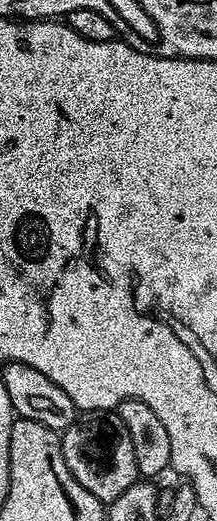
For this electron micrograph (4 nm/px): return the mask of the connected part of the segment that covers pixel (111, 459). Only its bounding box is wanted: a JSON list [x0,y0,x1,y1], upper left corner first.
[60,409,139,503]

